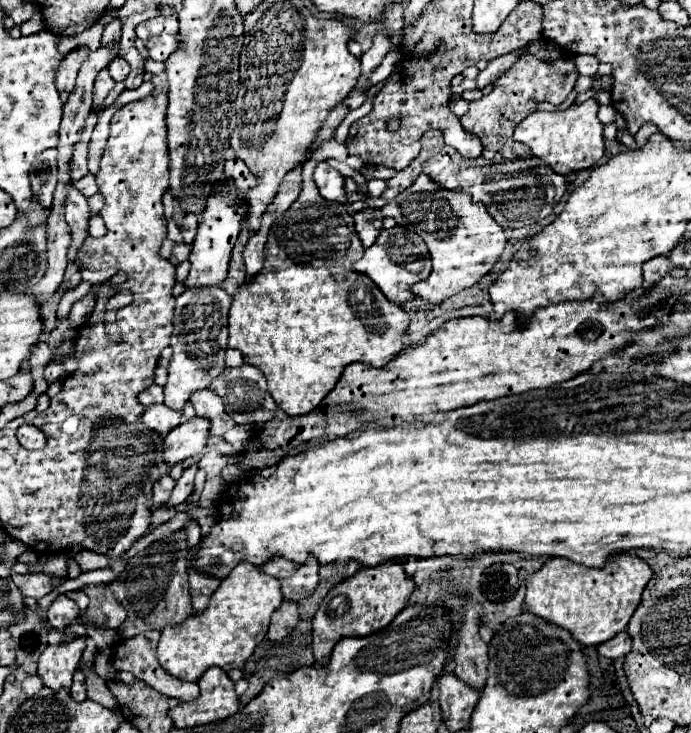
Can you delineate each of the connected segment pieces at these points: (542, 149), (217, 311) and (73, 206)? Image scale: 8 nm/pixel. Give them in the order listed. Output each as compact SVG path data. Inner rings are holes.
M588 99L580 105L572 105L568 109L558 111L532 111L526 119L522 119L514 129L514 141L526 143L532 153L544 159L556 173L568 175L572 171L580 171L586 167L598 167L604 157L604 137L602 123L598 119L598 101Z
M190 287L176 297L172 361L168 365L168 383L164 385L164 403L176 411L184 407L190 393L210 387L210 381L224 369L224 351L228 347L228 307L232 297L220 287Z
M70 183L66 185L64 211L66 211L66 221L72 229L72 245L68 249L68 257L70 257L70 261L76 261L76 253L78 253L82 241L88 237L90 207L86 203L86 197L76 187L72 187Z

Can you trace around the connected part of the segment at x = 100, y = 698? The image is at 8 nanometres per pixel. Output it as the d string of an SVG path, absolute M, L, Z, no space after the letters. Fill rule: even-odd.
M80 665L80 669L86 675L86 683L88 683L88 699L94 699L96 703L104 705L104 707L116 707L116 697L110 693L108 683L104 679L100 679L98 675L94 675L94 671L90 671L86 665Z

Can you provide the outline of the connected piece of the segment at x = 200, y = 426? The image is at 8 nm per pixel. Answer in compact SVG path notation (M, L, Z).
M194 417L186 423L180 423L164 437L164 455L162 459L170 465L196 457L202 453L210 433L210 421L204 417Z

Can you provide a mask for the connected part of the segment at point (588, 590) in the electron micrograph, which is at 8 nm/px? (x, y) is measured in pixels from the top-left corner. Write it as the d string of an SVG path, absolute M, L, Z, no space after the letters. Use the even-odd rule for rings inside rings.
M614 553L604 563L604 567L584 567L570 559L552 557L542 565L540 571L532 573L526 579L526 599L524 599L526 611L546 619L548 623L552 623L556 627L564 627L582 645L600 645L602 641L606 641L612 635L626 629L630 617L634 615L636 607L640 605L640 595L642 595L646 583L652 579L652 575L654 573L646 561L638 559L636 555L628 555L628 553Z

